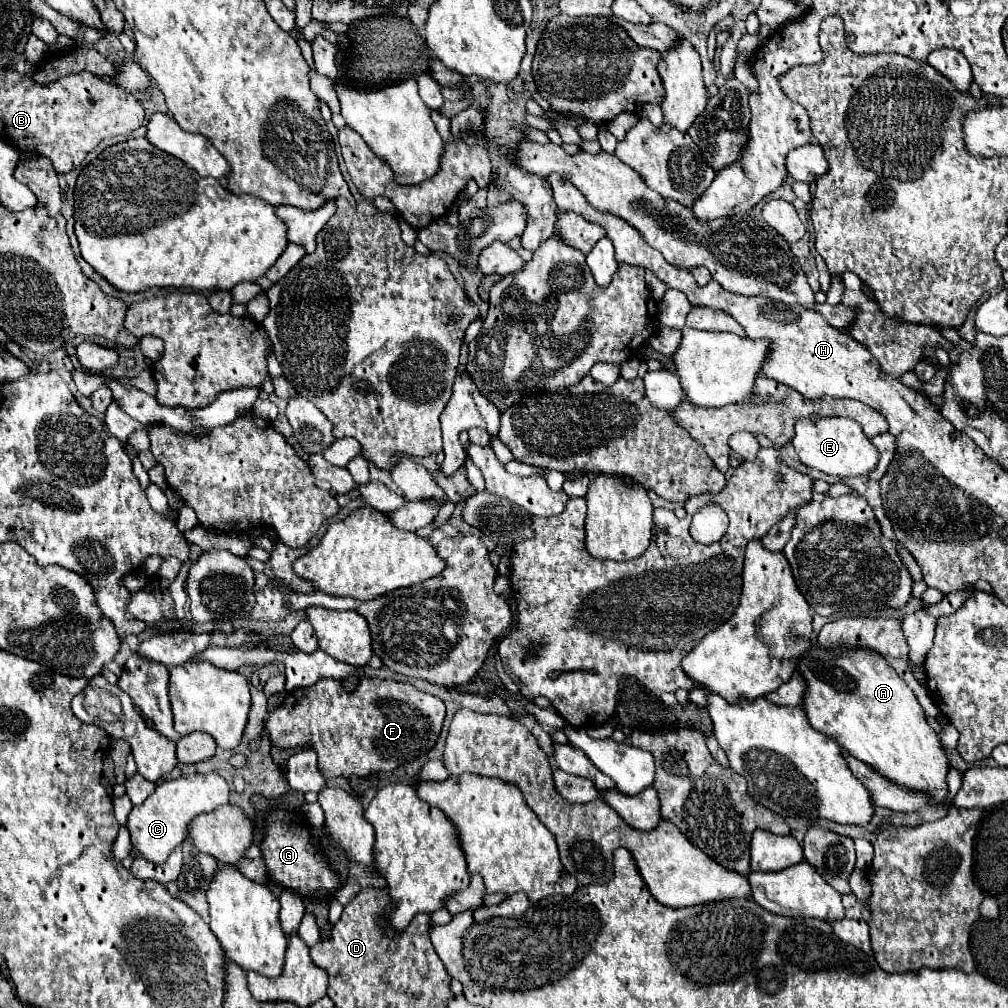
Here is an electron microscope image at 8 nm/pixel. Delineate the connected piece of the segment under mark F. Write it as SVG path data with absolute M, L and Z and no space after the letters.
M321 678L309 688L293 690L285 696L283 704L277 706L265 726L271 736L271 746L281 750L293 750L293 748L311 748L317 752L319 758L319 772L325 780L337 778L337 776L357 776L357 778L369 778L371 774L379 772L391 772L401 764L413 762L415 758L427 754L441 732L445 718L445 704L425 692L419 692L415 686L407 682L395 682L395 680L379 680L379 678L365 678L357 684L355 690L347 692L343 688L341 680L335 678Z

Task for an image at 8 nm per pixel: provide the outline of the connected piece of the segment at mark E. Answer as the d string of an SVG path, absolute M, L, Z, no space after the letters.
M799 418L795 422L795 436L791 444L805 466L839 478L865 476L879 460L879 452L863 434L861 426L847 418Z

